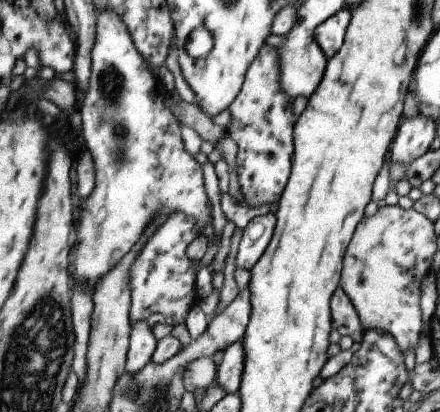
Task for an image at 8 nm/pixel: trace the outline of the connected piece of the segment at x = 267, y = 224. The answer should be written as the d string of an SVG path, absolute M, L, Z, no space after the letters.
M275 215L254 216L244 227L235 257L235 267L250 270L263 254L275 224Z

